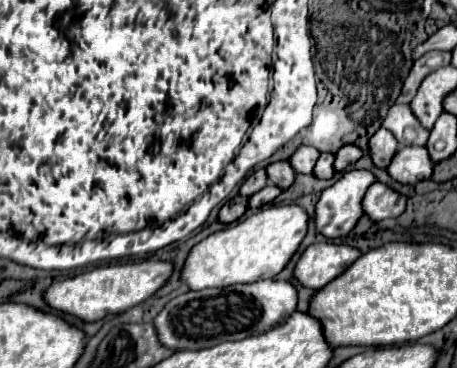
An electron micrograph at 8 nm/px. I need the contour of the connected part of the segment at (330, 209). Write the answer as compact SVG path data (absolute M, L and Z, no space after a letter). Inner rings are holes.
M348 170L330 188L322 190L322 194L314 206L314 216L312 216L316 230L326 238L340 238L340 236L348 234L356 226L358 218L362 216L362 210L360 210L362 194L366 194L366 186L370 186L374 180L376 178L368 170Z

